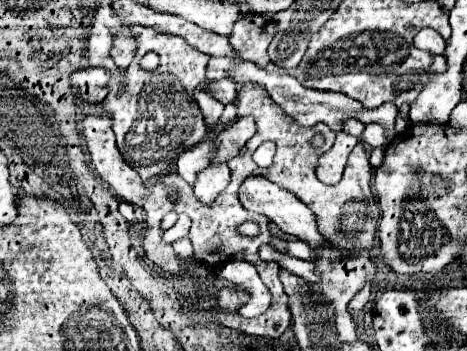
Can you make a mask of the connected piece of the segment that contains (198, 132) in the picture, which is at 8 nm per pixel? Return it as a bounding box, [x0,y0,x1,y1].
[102,26,210,180]

